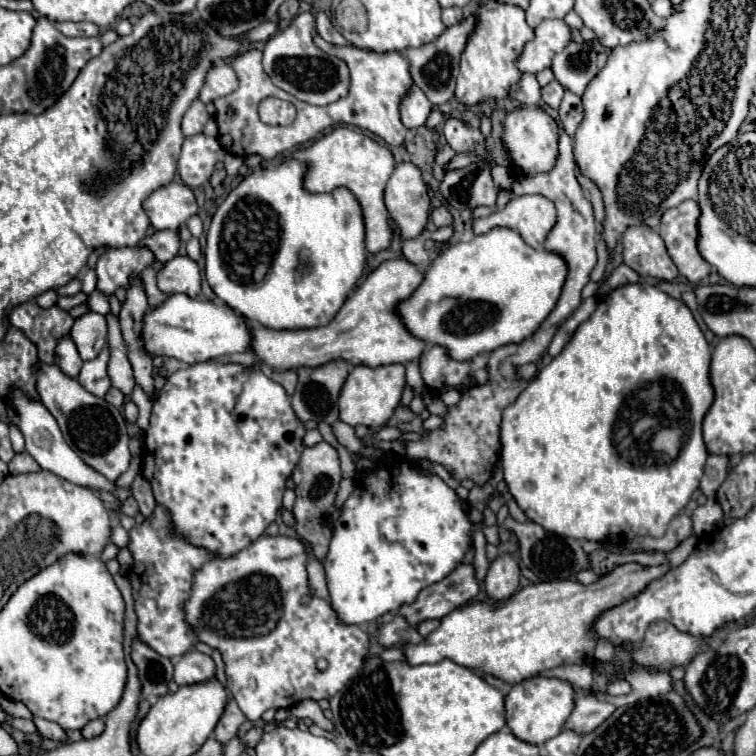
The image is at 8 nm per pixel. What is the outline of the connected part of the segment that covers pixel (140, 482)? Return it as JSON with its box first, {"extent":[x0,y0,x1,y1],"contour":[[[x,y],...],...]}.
{"extent":[130,474,156,518],"contour":[[[138,474],[138,476],[134,478],[132,486],[130,486],[130,492],[132,492],[132,496],[136,498],[136,502],[138,502],[138,506],[140,506],[140,512],[142,512],[146,518],[150,518],[150,514],[152,514],[154,508],[156,508],[156,502],[154,502],[152,488],[150,488],[148,480]]]}

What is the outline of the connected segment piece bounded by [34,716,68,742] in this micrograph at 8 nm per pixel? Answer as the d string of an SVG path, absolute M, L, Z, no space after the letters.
M34 716L34 724L38 728L38 732L48 738L48 740L54 740L54 742L66 742L68 740L68 734L56 724L56 722L50 722L50 720L44 720L44 718L36 718Z

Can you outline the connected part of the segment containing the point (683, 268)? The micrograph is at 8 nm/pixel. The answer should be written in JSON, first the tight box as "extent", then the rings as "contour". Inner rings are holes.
{"extent":[658,200,710,284],"contour":[[[686,200],[680,206],[664,212],[660,230],[658,230],[678,272],[690,284],[698,284],[710,274],[710,264],[698,254],[698,248],[696,248],[698,216],[700,216],[698,202]]]}

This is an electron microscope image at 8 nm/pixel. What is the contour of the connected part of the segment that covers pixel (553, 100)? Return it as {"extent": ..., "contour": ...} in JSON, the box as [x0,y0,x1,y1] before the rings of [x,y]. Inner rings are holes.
{"extent":[542,80,564,108],"contour":[[[552,80],[550,84],[546,84],[542,88],[542,100],[550,106],[550,108],[558,108],[560,100],[564,96],[564,86],[558,80]]]}

